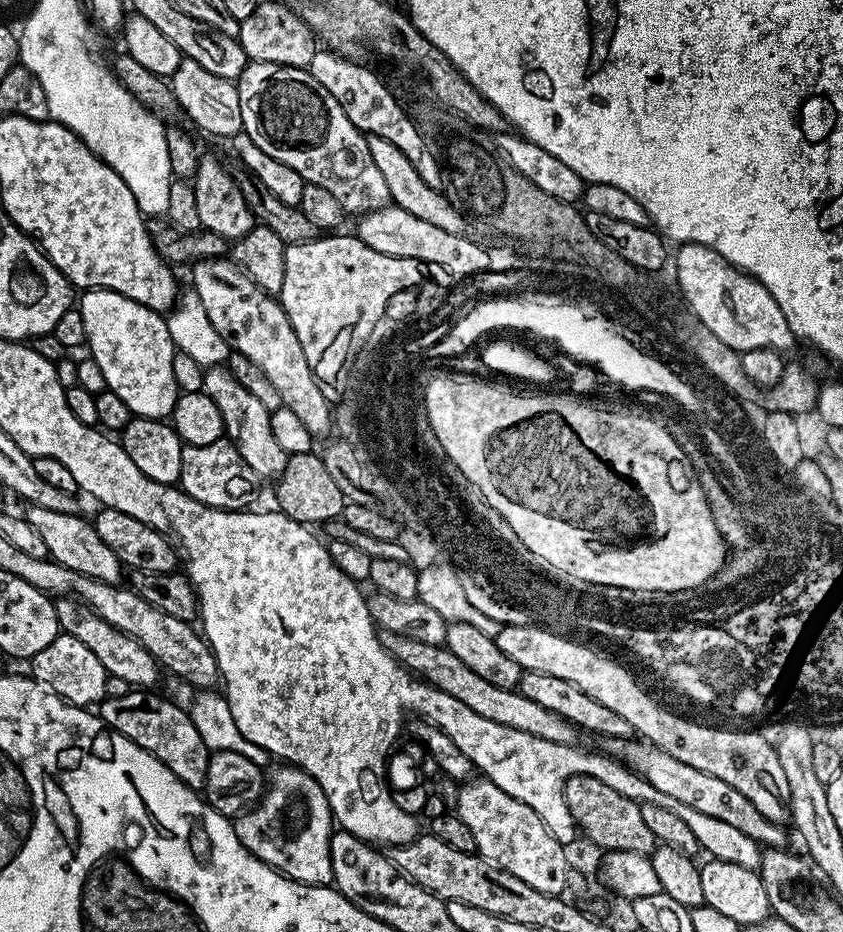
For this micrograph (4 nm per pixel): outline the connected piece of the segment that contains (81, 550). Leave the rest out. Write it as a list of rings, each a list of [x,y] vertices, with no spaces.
[[[28,504],[26,510],[27,520],[32,523],[34,530],[38,530],[42,542],[46,542],[48,555],[55,563],[106,584],[121,583],[122,565],[118,554],[114,554],[114,550],[110,550],[110,546],[98,538],[98,530],[91,519],[83,520],[76,512],[58,514],[58,510],[46,510],[37,504]]]

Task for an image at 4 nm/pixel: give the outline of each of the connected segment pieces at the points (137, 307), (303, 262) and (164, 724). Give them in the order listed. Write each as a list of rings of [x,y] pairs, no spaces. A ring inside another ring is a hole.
[[[94,288],[83,293],[84,296],[79,297],[78,307],[82,314],[82,322],[86,322],[86,348],[89,348],[90,358],[94,362],[98,362],[98,367],[102,370],[102,378],[106,378],[108,383],[107,391],[118,394],[118,398],[122,398],[122,402],[126,402],[126,406],[130,406],[133,416],[145,416],[151,420],[164,420],[171,417],[174,406],[176,405],[176,397],[178,389],[174,382],[174,354],[178,350],[176,345],[173,344],[170,330],[168,329],[167,319],[161,313],[156,312],[152,308],[142,306],[138,302],[134,302],[130,298],[126,298],[117,292],[111,292],[105,288]]]
[[[320,234],[315,240],[286,247],[286,278],[282,278],[282,290],[278,299],[284,308],[298,342],[306,353],[310,370],[328,386],[337,381],[336,369],[348,355],[346,346],[355,336],[380,316],[388,296],[399,288],[420,280],[425,265],[414,258],[398,258],[390,254],[378,254],[370,250],[355,234]]]
[[[124,690],[121,696],[105,695],[98,705],[98,715],[108,727],[158,758],[162,766],[166,766],[189,788],[203,789],[209,748],[195,729],[189,713],[158,693],[156,690]]]

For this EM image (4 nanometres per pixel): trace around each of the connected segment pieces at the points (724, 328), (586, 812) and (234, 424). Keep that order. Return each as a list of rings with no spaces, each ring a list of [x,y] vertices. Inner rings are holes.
[[[681,244],[675,249],[674,264],[675,260],[676,280],[680,283],[679,295],[691,312],[702,321],[704,328],[710,330],[726,346],[730,346],[739,353],[760,347],[770,347],[784,352],[787,351],[786,348],[790,348],[796,343],[796,337],[790,330],[782,308],[778,306],[773,295],[752,276],[746,275],[726,262],[713,248],[701,244]]]
[[[589,776],[570,778],[566,782],[564,793],[573,824],[590,843],[597,844],[604,852],[629,851],[651,857],[657,843],[654,834],[650,834],[650,829],[642,819],[640,805],[625,798],[623,794],[618,794],[618,790],[598,782],[598,778]]]
[[[227,366],[205,367],[203,392],[210,402],[214,402],[214,406],[218,406],[225,437],[238,450],[238,454],[242,454],[242,462],[246,462],[246,466],[250,466],[250,470],[254,470],[258,477],[279,478],[289,457],[286,450],[274,442],[274,434],[270,431],[270,412],[266,406],[262,406],[262,402],[258,402],[258,398],[254,398],[254,394],[250,394],[250,390],[246,390],[238,378],[234,378]]]

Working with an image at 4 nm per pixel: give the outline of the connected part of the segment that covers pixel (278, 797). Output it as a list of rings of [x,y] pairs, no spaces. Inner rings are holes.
[[[280,766],[273,776],[271,773],[264,795],[235,817],[234,823],[241,846],[277,872],[301,884],[332,884],[332,807],[328,805],[322,786],[301,768]]]

